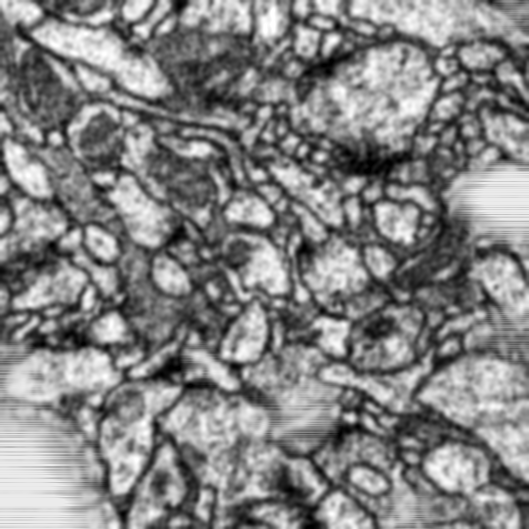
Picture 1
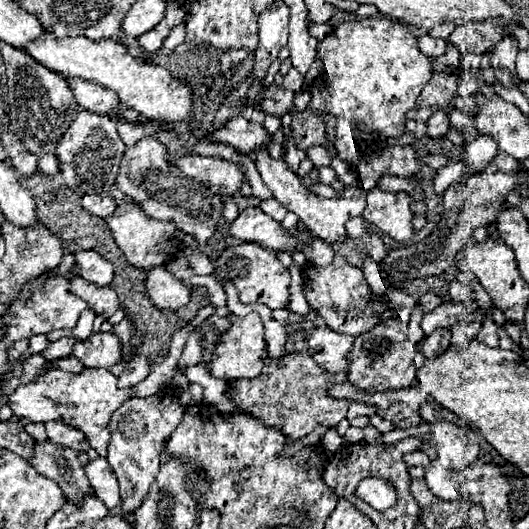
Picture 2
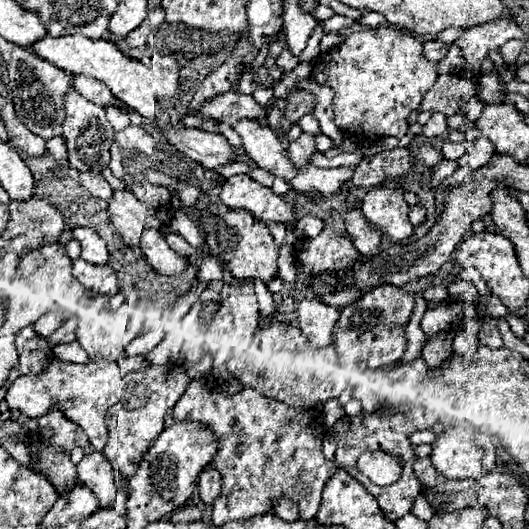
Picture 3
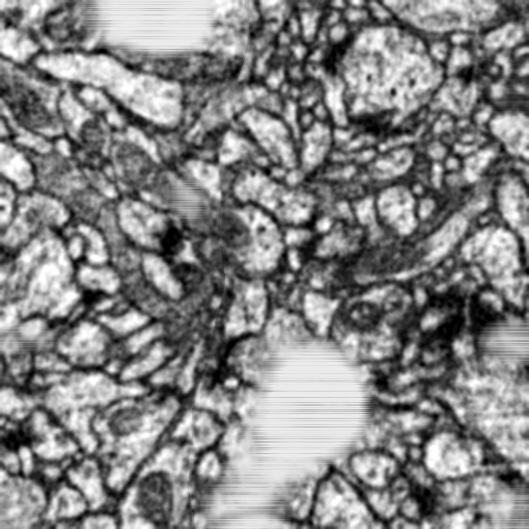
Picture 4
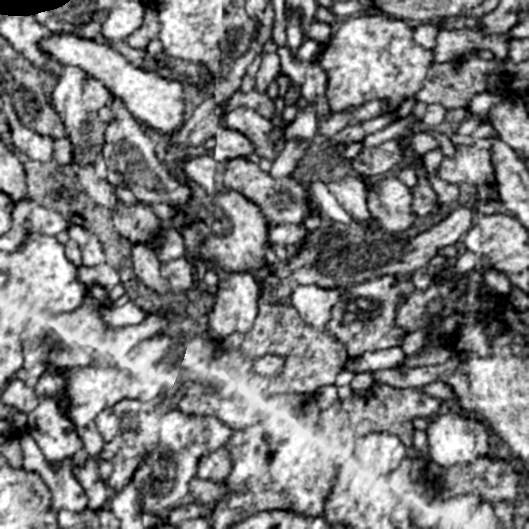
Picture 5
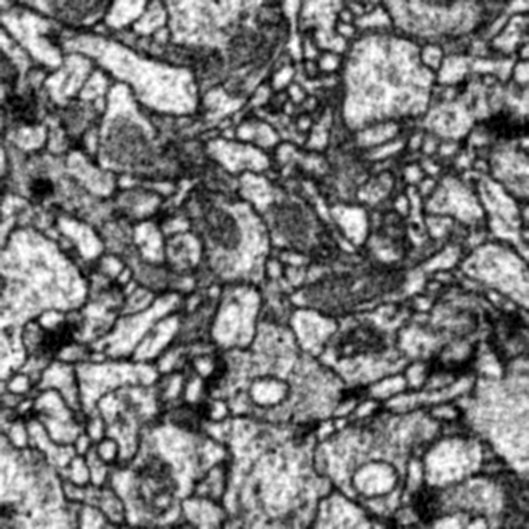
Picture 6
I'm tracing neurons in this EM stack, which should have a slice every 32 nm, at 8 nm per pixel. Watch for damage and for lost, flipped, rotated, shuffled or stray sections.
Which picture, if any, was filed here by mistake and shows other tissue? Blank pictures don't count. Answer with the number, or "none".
none

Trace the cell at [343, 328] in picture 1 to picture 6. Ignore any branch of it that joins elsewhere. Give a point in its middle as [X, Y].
[312, 329]

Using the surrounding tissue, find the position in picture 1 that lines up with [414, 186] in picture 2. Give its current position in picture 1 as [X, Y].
[419, 195]

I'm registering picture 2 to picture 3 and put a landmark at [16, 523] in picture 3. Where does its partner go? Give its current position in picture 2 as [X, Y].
[25, 522]

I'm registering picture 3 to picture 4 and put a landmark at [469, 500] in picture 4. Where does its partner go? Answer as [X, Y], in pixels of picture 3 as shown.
[479, 498]

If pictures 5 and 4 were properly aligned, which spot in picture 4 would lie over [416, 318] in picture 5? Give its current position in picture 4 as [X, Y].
[412, 331]

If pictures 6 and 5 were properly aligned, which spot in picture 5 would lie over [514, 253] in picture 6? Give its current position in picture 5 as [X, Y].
[520, 223]

